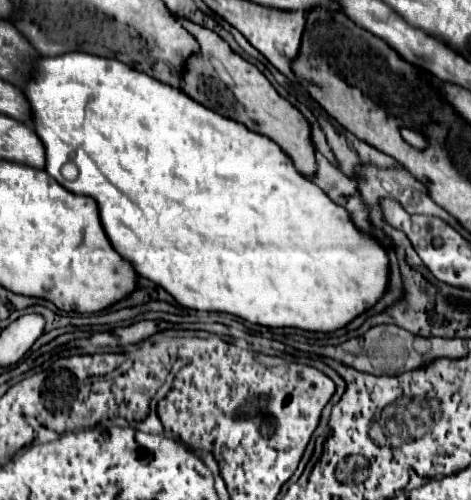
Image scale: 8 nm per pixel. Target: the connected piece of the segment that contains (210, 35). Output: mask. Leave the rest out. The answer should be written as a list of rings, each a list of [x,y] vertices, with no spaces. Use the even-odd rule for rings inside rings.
[[[178,19],[178,21],[184,25],[184,29],[190,31],[190,35],[200,45],[200,53],[190,55],[190,59],[184,65],[182,85],[180,85],[182,91],[194,101],[198,101],[200,105],[228,119],[244,123],[250,131],[256,131],[276,141],[276,145],[294,161],[296,169],[302,175],[312,175],[316,171],[314,145],[310,141],[310,127],[306,119],[300,115],[300,111],[292,107],[286,99],[282,99],[272,87],[272,83],[252,63],[236,55],[228,47],[228,43],[220,39],[214,31],[196,25],[188,19]]]

